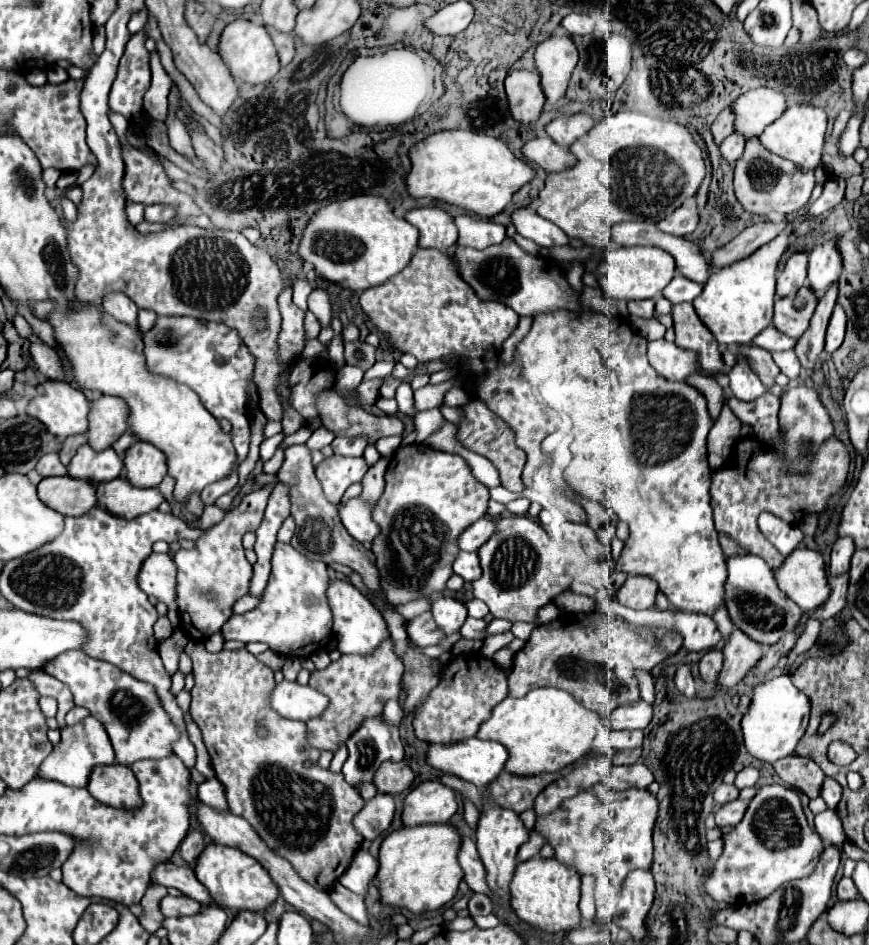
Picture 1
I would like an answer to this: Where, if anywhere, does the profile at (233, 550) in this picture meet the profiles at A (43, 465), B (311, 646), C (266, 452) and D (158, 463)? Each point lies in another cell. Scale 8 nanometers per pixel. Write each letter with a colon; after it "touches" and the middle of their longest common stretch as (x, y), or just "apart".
A: apart
B: touches (225, 622)
C: apart
D: apart

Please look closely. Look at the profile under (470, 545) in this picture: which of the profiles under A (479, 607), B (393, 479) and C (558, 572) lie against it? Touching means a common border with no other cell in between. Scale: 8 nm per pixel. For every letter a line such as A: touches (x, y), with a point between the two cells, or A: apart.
A: apart
B: touches (465, 529)
C: touches (490, 537)

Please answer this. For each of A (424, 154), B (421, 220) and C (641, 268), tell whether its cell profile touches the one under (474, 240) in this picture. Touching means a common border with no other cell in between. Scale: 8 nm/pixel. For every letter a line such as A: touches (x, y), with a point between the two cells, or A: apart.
A: touches (475, 215)
B: touches (457, 230)
C: apart

